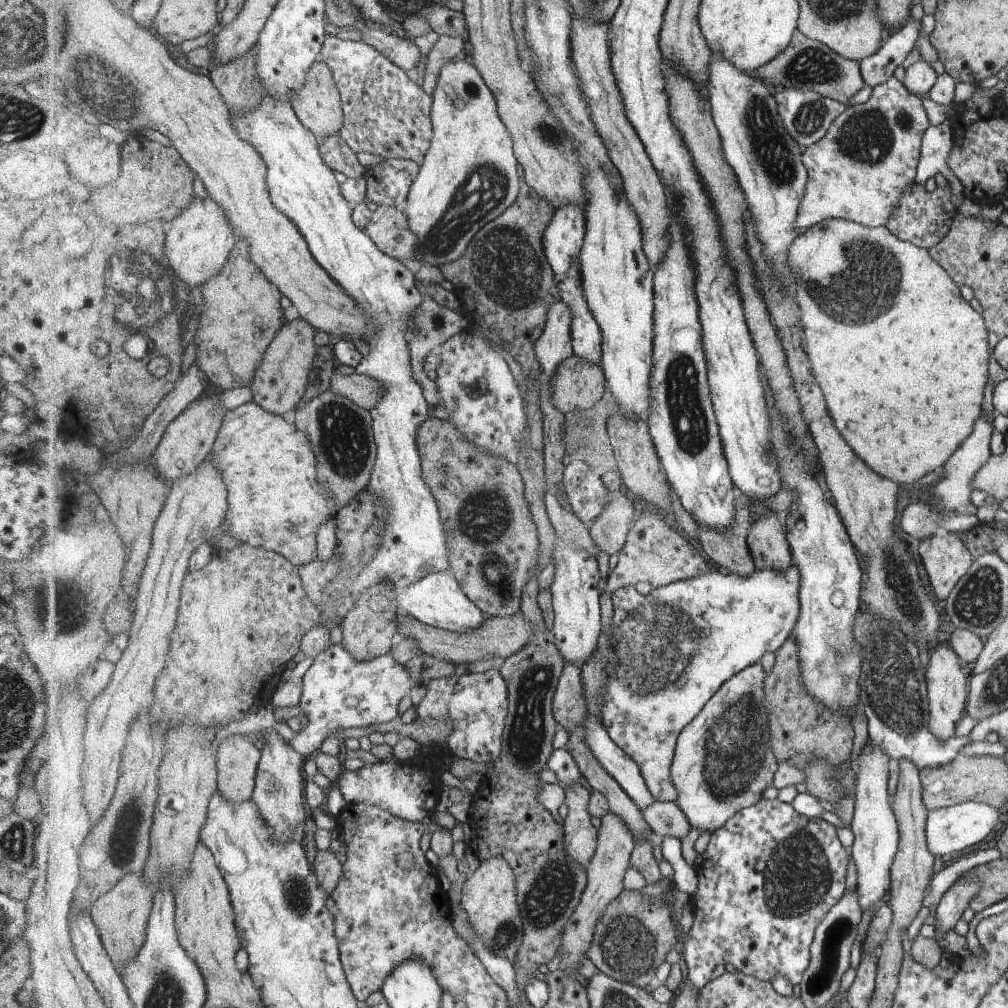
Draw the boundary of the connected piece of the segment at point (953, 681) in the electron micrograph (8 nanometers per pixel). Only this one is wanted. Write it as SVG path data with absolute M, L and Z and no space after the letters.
M945 642L931 647L927 662L927 704L930 705L930 732L945 741L954 736L954 728L957 720L963 716L963 708L966 708L965 676L959 668L959 657L954 650L947 648Z

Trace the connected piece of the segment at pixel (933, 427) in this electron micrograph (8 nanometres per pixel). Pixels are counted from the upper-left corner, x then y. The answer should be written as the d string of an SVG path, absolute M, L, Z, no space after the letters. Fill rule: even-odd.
M847 219L824 220L815 227L801 231L790 248L789 258L791 268L795 270L800 279L797 284L796 297L801 308L803 337L805 349L810 357L810 366L826 396L826 403L835 426L842 433L843 438L852 449L855 448L854 451L858 453L858 456L876 473L897 484L909 484L921 478L923 474L941 467L957 450L962 440L970 435L971 426L974 426L979 416L979 404L983 396L983 386L987 382L987 364L989 364L988 332L985 332L981 315L973 312L969 303L959 296L959 290L953 284L946 269L930 255L926 248L909 241L899 240L887 225L868 227ZM887 298L891 298L891 308L885 312L885 304L889 302ZM845 322L863 322L863 324L849 326Z

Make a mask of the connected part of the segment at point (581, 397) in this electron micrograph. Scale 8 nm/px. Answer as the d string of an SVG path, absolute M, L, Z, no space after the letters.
M577 354L564 360L549 381L553 402L563 412L593 408L605 394L606 374L602 365Z

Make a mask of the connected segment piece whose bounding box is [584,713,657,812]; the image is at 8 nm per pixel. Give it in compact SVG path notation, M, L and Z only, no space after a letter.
M589 713L584 728L585 738L592 753L599 759L605 770L625 789L634 803L643 812L655 804L657 800L639 764L627 752L619 748L619 745L611 738L601 717Z

